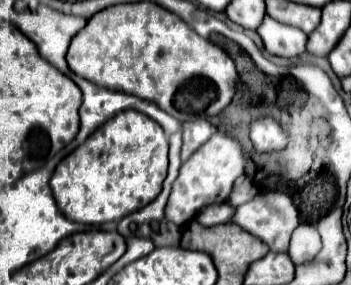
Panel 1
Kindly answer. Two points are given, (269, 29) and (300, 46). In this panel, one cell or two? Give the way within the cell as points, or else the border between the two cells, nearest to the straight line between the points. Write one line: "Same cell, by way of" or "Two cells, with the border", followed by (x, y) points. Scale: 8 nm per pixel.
Same cell, by way of (287, 36)

